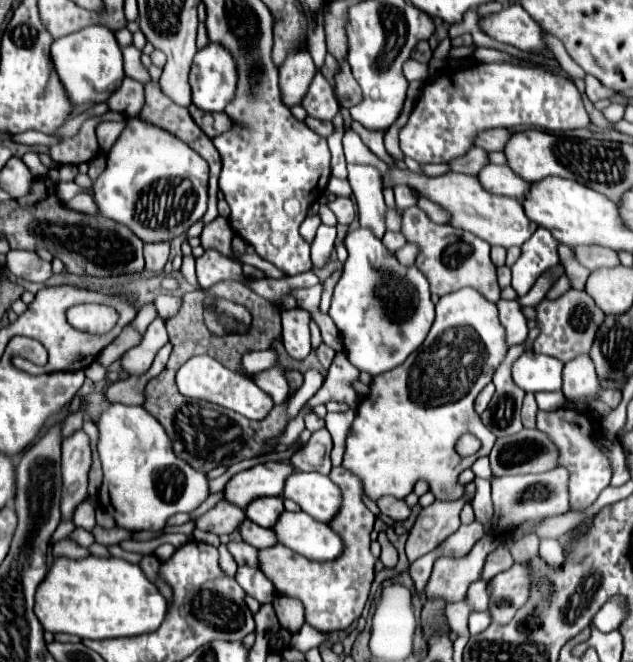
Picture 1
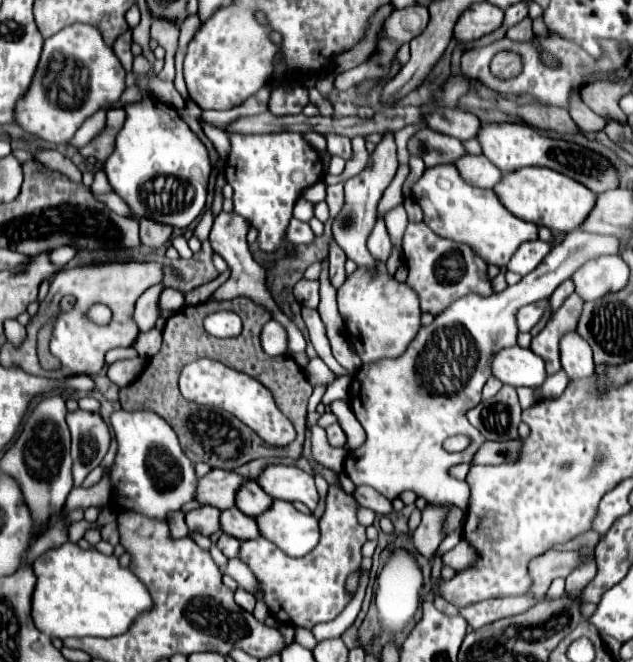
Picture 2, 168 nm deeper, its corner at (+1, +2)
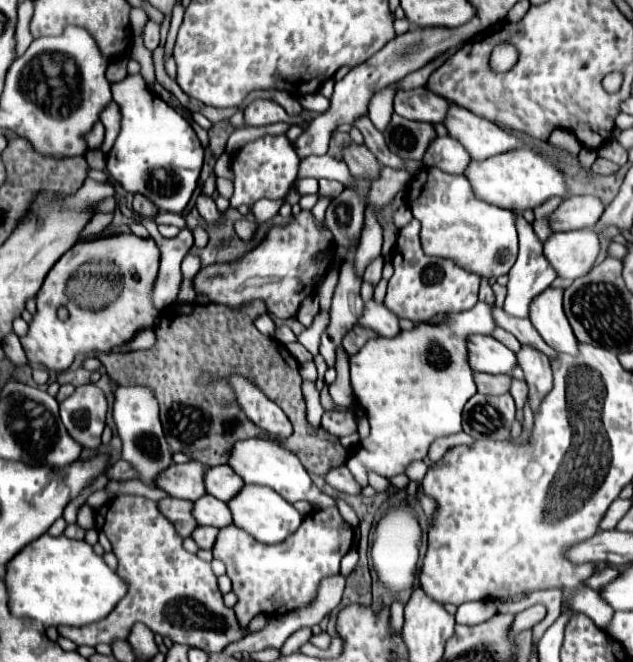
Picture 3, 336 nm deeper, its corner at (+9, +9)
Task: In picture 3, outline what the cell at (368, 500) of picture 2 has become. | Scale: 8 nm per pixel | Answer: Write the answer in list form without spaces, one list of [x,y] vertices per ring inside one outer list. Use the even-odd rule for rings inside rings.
[[[339,466],[337,470],[329,470],[329,474],[325,476],[325,482],[343,494],[355,494],[355,496],[361,494],[361,484],[353,478],[353,474],[349,472],[347,466]]]

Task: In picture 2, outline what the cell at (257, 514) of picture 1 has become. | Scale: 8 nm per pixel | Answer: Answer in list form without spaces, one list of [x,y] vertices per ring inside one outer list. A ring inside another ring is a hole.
[[[245,481],[241,489],[237,489],[235,497],[235,507],[241,509],[249,517],[261,515],[265,509],[269,509],[273,499],[255,483],[255,481]]]

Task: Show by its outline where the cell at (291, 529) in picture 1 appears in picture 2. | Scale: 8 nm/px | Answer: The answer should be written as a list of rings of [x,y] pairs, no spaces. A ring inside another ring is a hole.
[[[275,499],[273,505],[255,517],[261,537],[275,543],[289,557],[303,557],[319,541],[319,527],[313,515],[297,511],[289,501]]]

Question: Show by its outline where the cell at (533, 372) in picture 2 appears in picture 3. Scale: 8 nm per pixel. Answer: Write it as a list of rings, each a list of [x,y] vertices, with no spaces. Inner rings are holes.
[[[473,336],[469,338],[469,364],[473,372],[511,374],[519,362],[517,354],[493,336]]]

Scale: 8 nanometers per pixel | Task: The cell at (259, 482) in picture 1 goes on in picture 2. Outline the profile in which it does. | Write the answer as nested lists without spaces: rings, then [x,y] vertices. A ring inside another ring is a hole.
[[[211,469],[205,477],[197,481],[197,501],[199,505],[213,505],[217,509],[229,509],[235,505],[235,493],[247,477],[235,471]]]

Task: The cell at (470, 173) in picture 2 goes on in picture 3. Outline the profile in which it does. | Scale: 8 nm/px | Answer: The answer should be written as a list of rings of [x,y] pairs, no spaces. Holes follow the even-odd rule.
[[[435,138],[423,158],[425,166],[437,166],[447,174],[465,174],[469,162],[469,152],[453,138]]]

